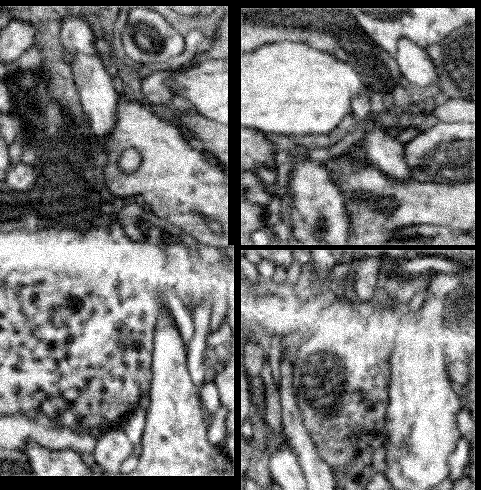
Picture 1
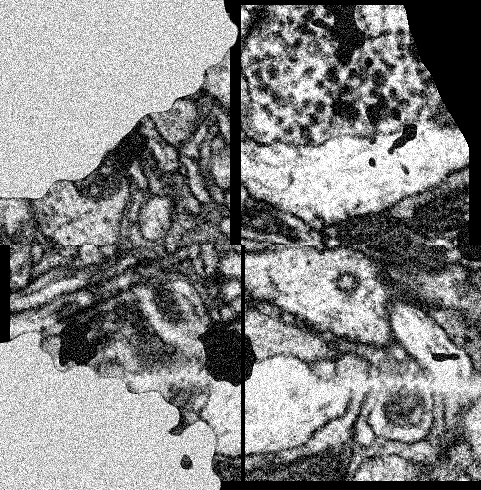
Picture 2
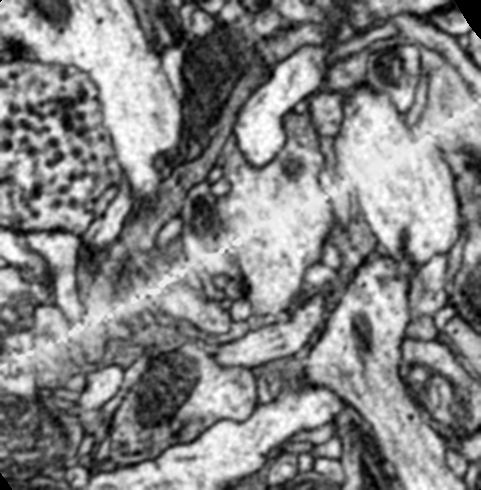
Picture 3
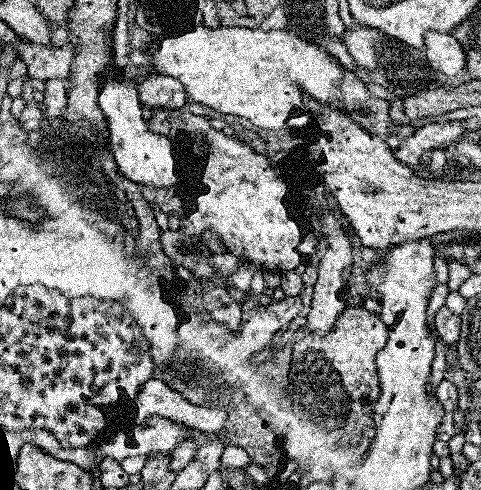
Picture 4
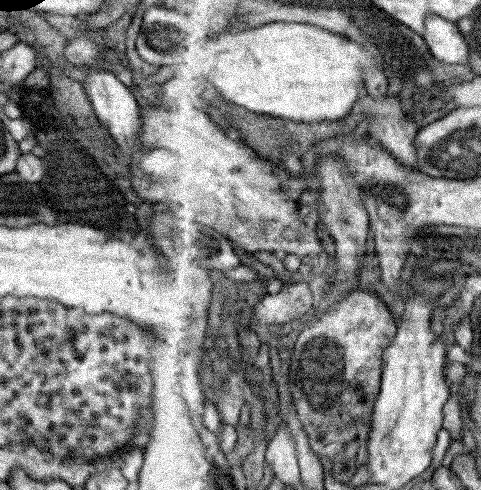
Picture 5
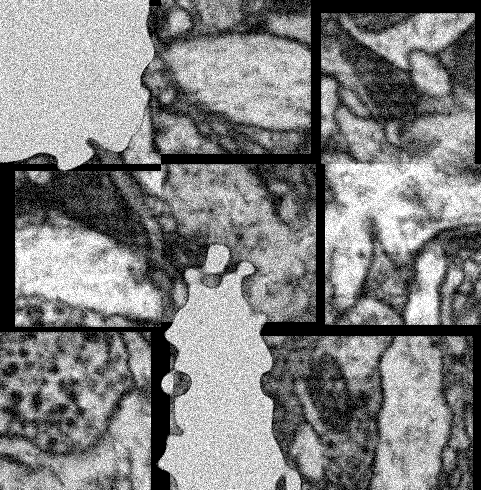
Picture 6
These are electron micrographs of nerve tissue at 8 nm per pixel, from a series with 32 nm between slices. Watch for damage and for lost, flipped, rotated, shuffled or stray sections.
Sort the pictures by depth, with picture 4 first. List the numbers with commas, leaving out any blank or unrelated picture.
4, 3, 6, 5, 1, 2

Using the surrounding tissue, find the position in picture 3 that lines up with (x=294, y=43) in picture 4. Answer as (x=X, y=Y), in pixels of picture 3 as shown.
(x=447, y=192)

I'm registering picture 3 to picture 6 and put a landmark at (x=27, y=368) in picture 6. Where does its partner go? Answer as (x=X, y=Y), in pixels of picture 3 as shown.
(x=37, y=139)

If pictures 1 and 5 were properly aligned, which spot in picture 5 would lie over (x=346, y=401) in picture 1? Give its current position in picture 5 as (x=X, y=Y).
(x=341, y=390)

